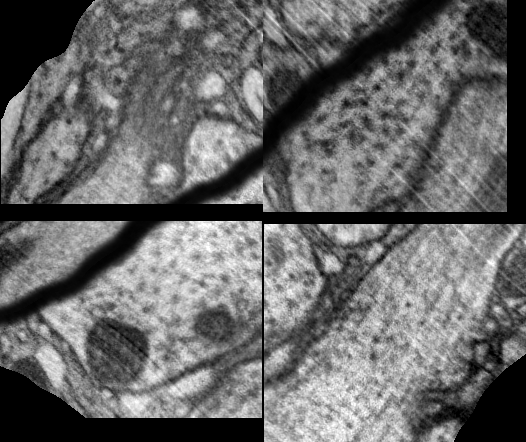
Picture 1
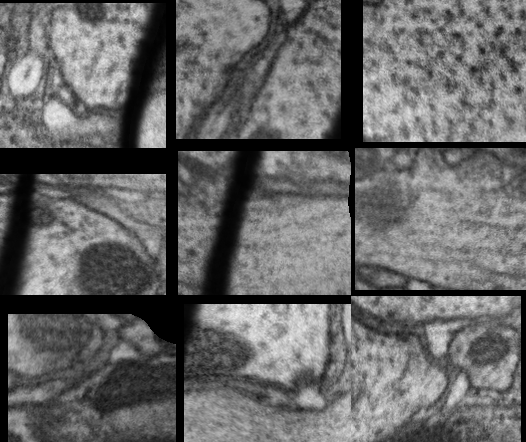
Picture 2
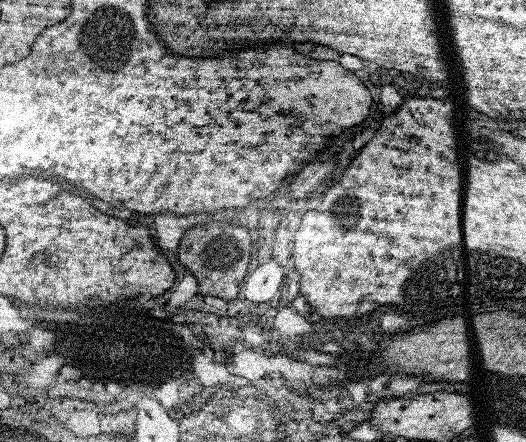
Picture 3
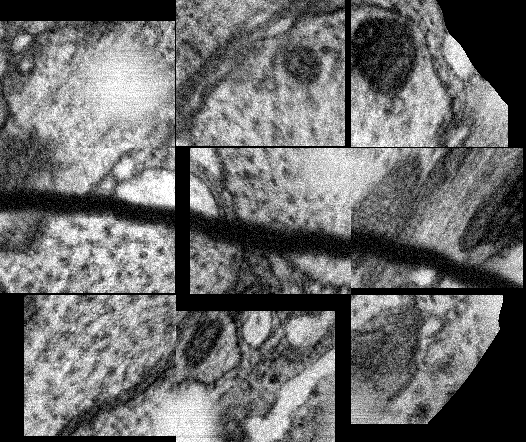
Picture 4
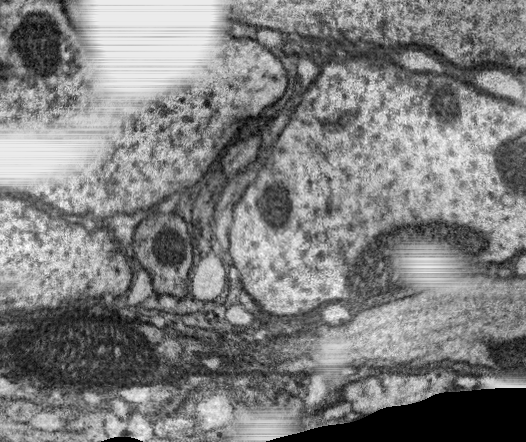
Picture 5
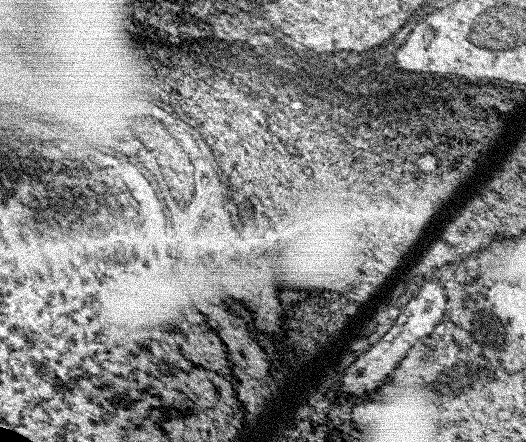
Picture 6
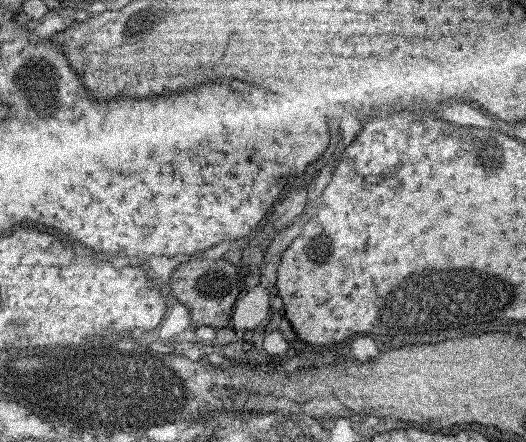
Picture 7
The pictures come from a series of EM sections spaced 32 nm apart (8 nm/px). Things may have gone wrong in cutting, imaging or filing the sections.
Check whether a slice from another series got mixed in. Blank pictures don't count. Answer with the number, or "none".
6

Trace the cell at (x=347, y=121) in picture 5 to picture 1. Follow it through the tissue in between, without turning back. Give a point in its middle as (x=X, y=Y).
(x=195, y=235)

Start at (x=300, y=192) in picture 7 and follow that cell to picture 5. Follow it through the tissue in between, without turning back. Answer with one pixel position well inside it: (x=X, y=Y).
(x=240, y=156)

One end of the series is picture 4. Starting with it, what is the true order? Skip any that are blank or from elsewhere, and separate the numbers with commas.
4, 2, 3, 1, 5, 7

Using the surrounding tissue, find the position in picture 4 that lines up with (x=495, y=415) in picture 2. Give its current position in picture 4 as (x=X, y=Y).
(x=243, y=389)

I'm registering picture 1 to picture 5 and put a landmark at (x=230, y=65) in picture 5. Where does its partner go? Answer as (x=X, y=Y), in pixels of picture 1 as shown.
(x=347, y=187)

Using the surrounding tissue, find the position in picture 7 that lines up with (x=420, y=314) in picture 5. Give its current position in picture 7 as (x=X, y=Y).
(x=445, y=367)

